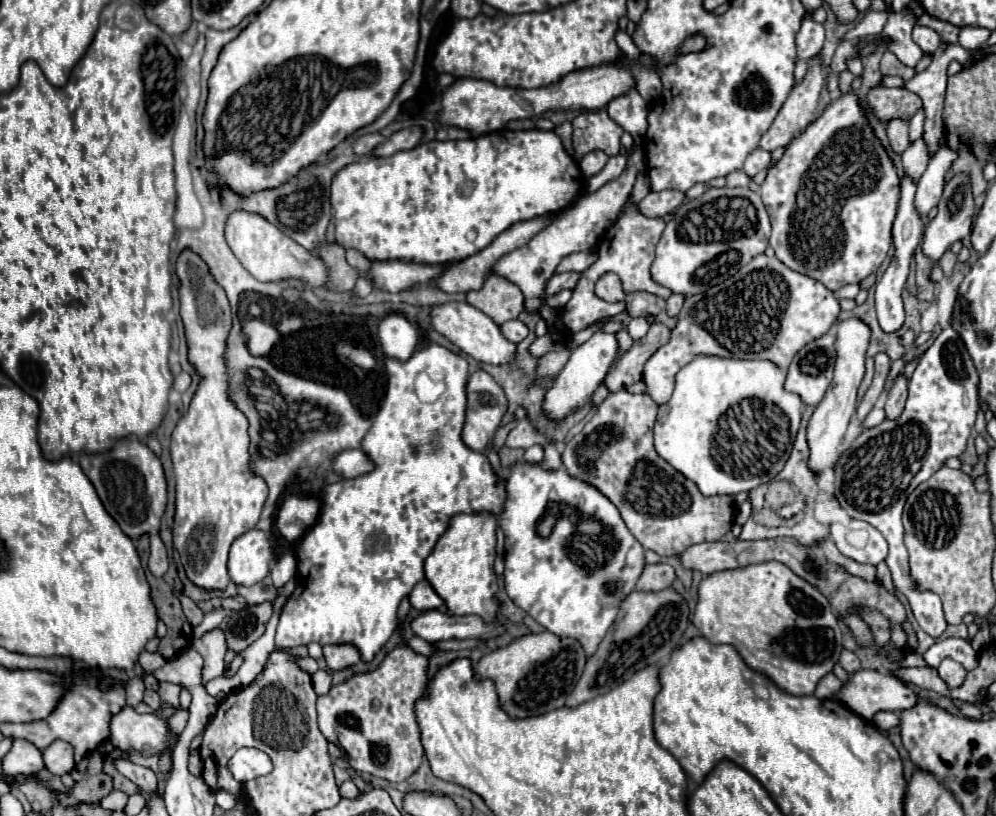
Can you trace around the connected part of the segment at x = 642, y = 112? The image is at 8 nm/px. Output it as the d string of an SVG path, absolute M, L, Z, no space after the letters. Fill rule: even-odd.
M631 89L625 95L611 99L607 105L609 117L631 133L635 145L641 145L645 139L649 109L651 105L637 93L637 89Z

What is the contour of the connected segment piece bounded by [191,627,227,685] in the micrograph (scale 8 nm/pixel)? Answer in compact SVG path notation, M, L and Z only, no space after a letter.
M215 627L207 631L203 637L195 637L191 647L205 659L201 681L203 685L207 685L211 679L219 677L225 669L225 651L227 651L225 631L221 627Z

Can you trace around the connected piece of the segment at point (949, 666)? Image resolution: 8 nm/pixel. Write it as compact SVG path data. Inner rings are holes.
M945 659L945 661L937 667L937 671L939 671L939 675L941 675L951 687L959 687L959 685L963 683L965 675L967 675L965 667L963 667L961 663L953 661L953 659Z

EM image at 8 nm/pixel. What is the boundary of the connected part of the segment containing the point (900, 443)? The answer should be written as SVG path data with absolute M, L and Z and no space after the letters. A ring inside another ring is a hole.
M945 327L933 345L921 355L917 369L909 379L909 397L897 419L885 419L877 427L861 431L851 449L843 453L835 465L835 499L853 517L877 527L889 543L887 565L895 587L905 593L911 611L931 637L939 637L947 629L941 599L929 591L913 591L909 587L907 549L903 545L901 511L907 495L933 473L945 467L949 457L959 457L967 449L967 439L979 411L977 371L971 355L953 327Z

